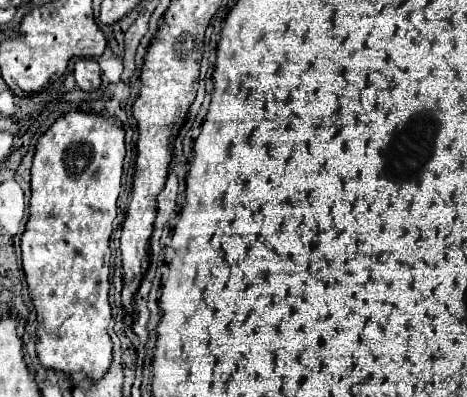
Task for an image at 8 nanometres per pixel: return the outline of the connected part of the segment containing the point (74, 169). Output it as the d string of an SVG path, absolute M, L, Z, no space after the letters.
M71 110L57 118L37 142L31 168L31 212L21 238L23 270L37 308L39 362L65 374L83 372L91 380L103 378L111 366L111 338L107 334L107 326L111 322L109 266L105 256L111 256L109 236L117 216L117 198L121 192L125 160L123 138L123 124L115 116Z

